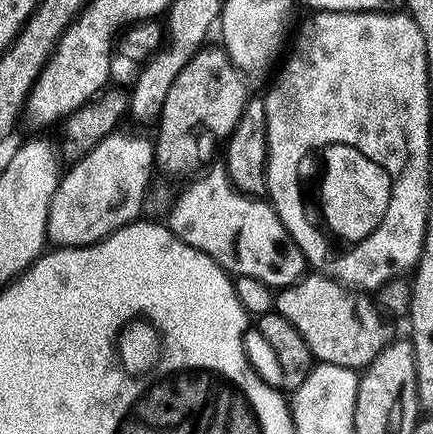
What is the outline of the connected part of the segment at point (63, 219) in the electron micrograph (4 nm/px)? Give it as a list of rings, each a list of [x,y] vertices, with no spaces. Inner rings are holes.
[[[116,129],[107,135],[84,159],[70,164],[60,178],[47,218],[47,237],[56,248],[88,247],[91,243],[99,243],[117,229],[136,222],[142,216],[139,214],[142,213],[143,202],[147,199],[151,171],[156,170],[155,145],[148,136],[146,139],[143,135],[130,135],[123,130]]]

